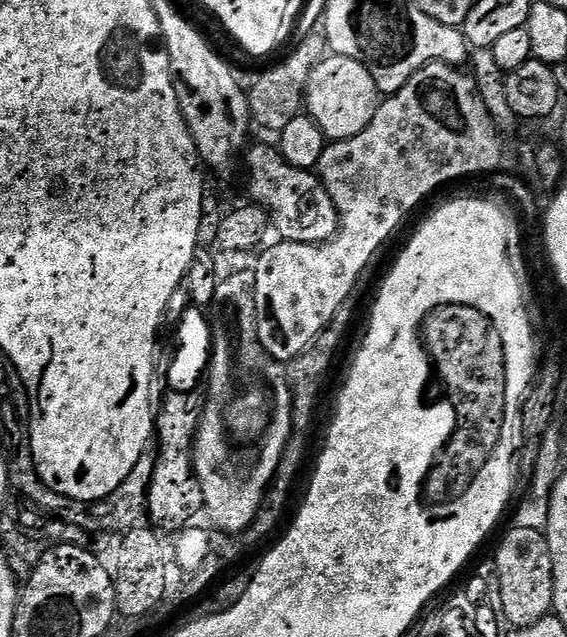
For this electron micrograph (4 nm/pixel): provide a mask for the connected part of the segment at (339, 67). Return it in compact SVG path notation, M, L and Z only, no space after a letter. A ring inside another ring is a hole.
M331 55L323 58L313 69L307 82L305 111L315 120L315 124L322 129L328 140L348 139L361 133L375 115L376 106L377 92L373 77L369 77L367 70L357 61Z

